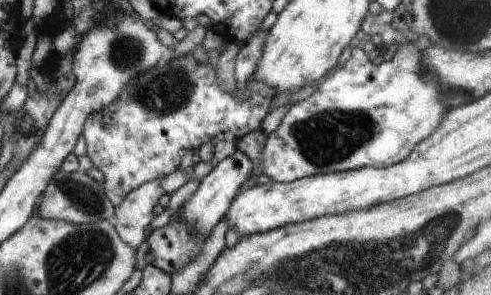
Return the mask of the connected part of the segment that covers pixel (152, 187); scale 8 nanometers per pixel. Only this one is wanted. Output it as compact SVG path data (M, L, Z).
M161 180L145 183L132 190L118 207L114 207L113 216L108 220L118 237L134 250L148 237L154 206L158 204L158 198L166 193L160 186Z

